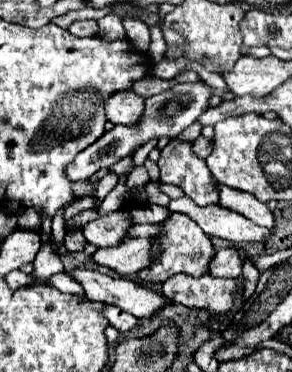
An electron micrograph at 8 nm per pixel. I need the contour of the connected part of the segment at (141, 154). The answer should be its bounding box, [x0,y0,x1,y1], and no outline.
[133,138,158,167]

